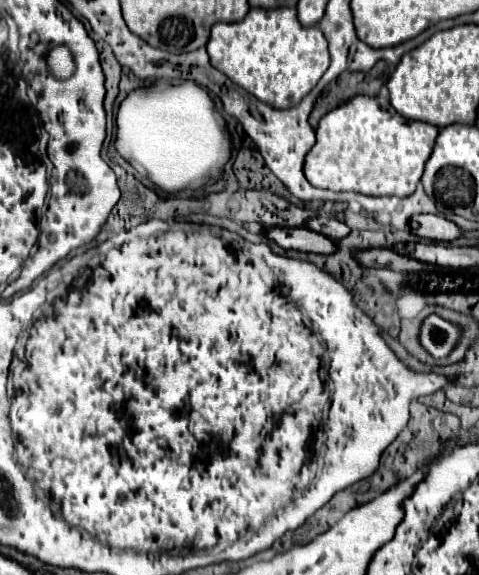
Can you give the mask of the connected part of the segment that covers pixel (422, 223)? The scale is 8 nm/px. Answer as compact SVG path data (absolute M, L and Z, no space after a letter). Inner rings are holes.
M414 215L410 219L410 231L418 237L432 241L454 241L462 235L460 227L440 215Z

